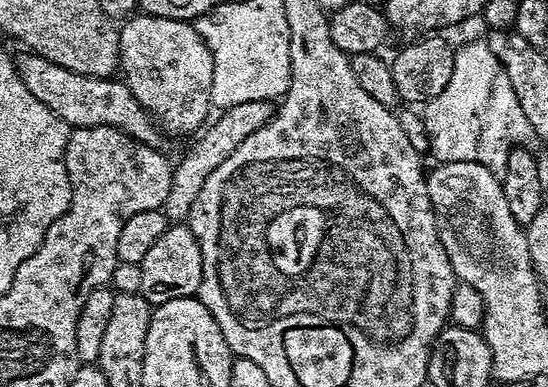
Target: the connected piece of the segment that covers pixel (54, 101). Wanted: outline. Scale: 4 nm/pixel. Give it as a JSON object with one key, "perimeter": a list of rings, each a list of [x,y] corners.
{"perimeter":[[[29,51],[24,55],[16,60],[18,76],[26,83],[28,91],[44,102],[44,106],[48,106],[48,110],[56,114],[59,120],[69,124],[71,129],[112,126],[145,144],[159,143],[159,125],[144,106],[136,102],[132,90],[121,79],[76,74],[72,70],[64,70],[64,66],[48,62],[34,52]]]}

